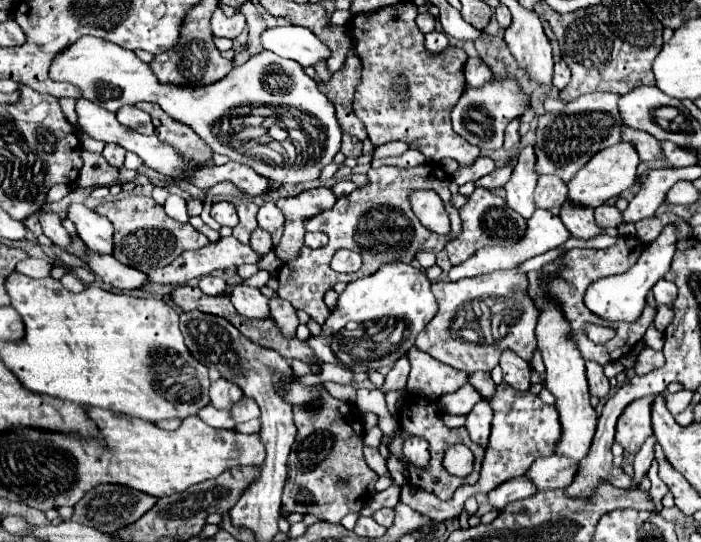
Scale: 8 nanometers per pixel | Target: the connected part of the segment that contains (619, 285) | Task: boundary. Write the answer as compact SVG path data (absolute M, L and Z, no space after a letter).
M666 224L664 230L660 232L660 236L644 248L638 262L626 274L600 278L594 284L590 284L590 288L588 288L586 296L584 296L586 306L594 314L598 314L602 318L608 318L608 320L626 320L626 322L638 320L638 316L640 316L640 312L644 308L644 302L646 302L646 294L670 270L670 264L672 264L672 258L674 258L674 252L676 252L678 232L680 230L678 230L676 224Z

